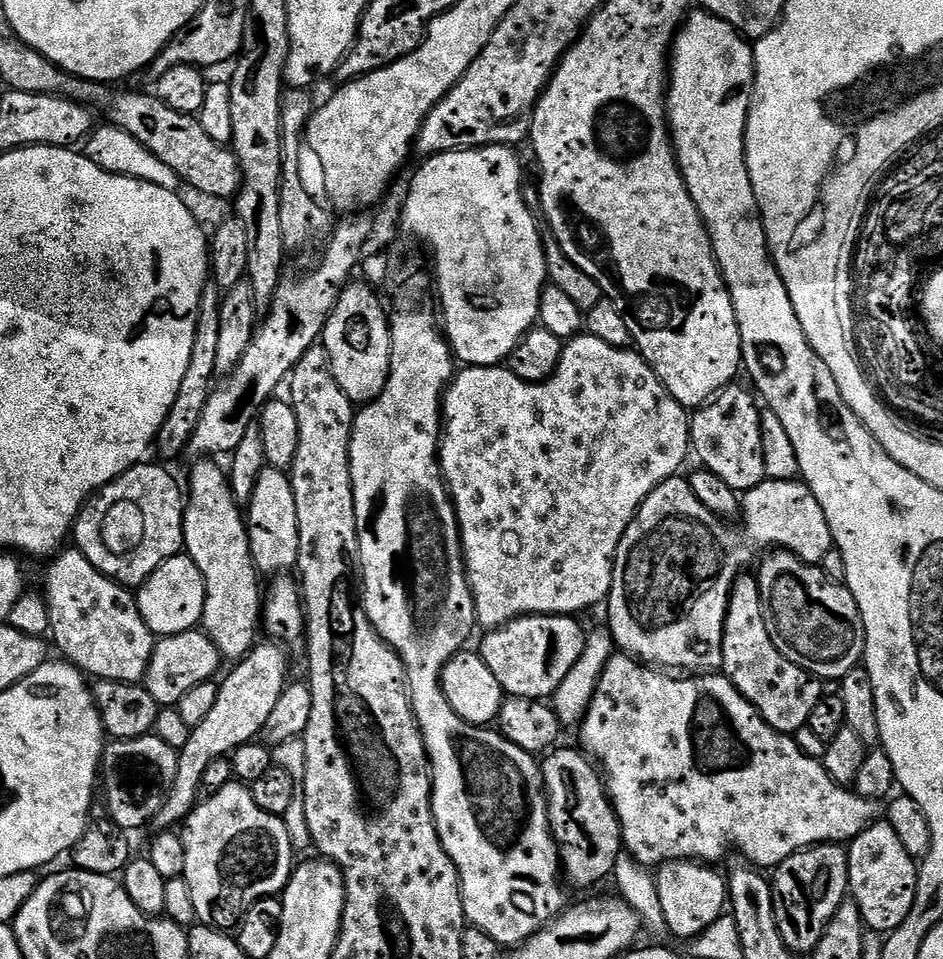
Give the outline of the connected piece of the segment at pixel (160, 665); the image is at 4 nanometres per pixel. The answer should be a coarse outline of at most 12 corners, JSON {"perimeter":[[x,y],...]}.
{"perimeter":[[202,630],[161,637],[144,685],[161,707],[209,683],[219,650]]}

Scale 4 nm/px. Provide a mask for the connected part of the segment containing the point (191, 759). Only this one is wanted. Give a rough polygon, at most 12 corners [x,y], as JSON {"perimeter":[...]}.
{"perimeter":[[279,643],[219,681],[154,824],[172,830],[201,799],[202,774],[259,737],[290,680]]}

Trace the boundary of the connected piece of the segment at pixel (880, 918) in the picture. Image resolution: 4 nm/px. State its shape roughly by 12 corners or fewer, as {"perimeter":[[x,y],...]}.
{"perimeter":[[873,822],[847,845],[850,899],[865,929],[906,922],[917,857]]}

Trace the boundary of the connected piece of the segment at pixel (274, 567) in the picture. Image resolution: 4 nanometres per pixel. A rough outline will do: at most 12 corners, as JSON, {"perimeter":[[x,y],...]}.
{"perimeter":[[264,467],[246,506],[257,572],[298,565],[292,477]]}

